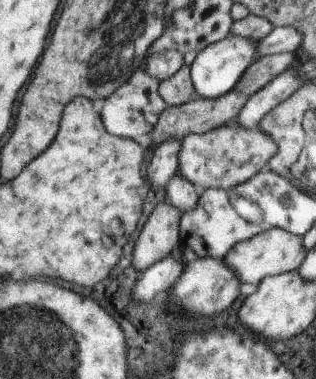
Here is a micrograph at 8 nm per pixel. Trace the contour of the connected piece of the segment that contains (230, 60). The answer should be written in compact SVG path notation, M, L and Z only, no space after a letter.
M228 34L200 50L190 64L190 78L199 97L212 99L229 92L237 84L243 71L255 61L256 42Z

